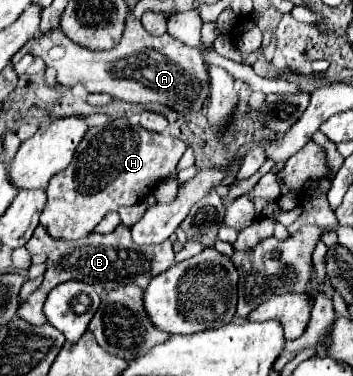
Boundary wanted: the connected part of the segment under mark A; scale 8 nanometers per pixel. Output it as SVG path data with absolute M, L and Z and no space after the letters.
M134 17L126 21L126 31L116 49L106 53L92 53L72 43L60 29L54 29L42 37L30 39L18 53L34 53L44 59L48 67L56 69L60 85L84 83L90 93L108 93L114 99L132 103L166 103L172 109L186 113L188 109L202 109L208 89L208 75L204 69L204 57L198 49L184 45L170 33L152 35Z

